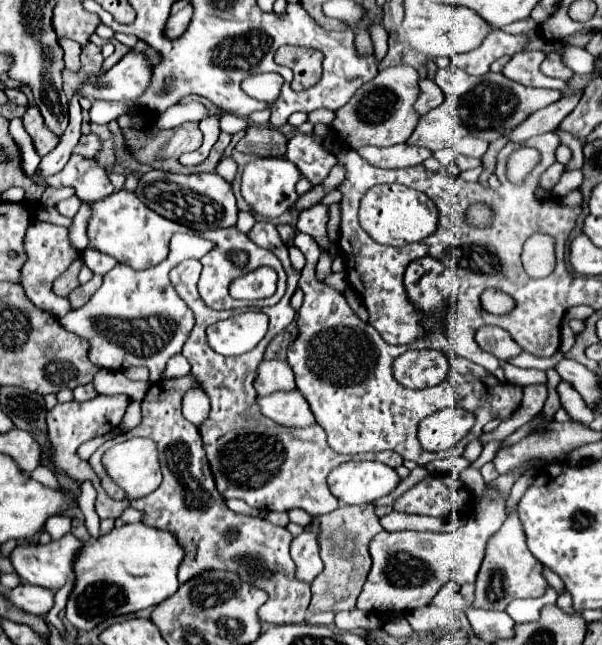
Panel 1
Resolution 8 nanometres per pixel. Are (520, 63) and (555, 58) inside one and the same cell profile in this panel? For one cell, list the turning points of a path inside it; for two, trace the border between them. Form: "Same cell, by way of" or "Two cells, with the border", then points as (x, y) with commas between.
Two cells, with the border (547, 54), (546, 59), (544, 59), (544, 62), (541, 64), (542, 73), (544, 73), (544, 75), (547, 75), (548, 77), (558, 78), (568, 82)

